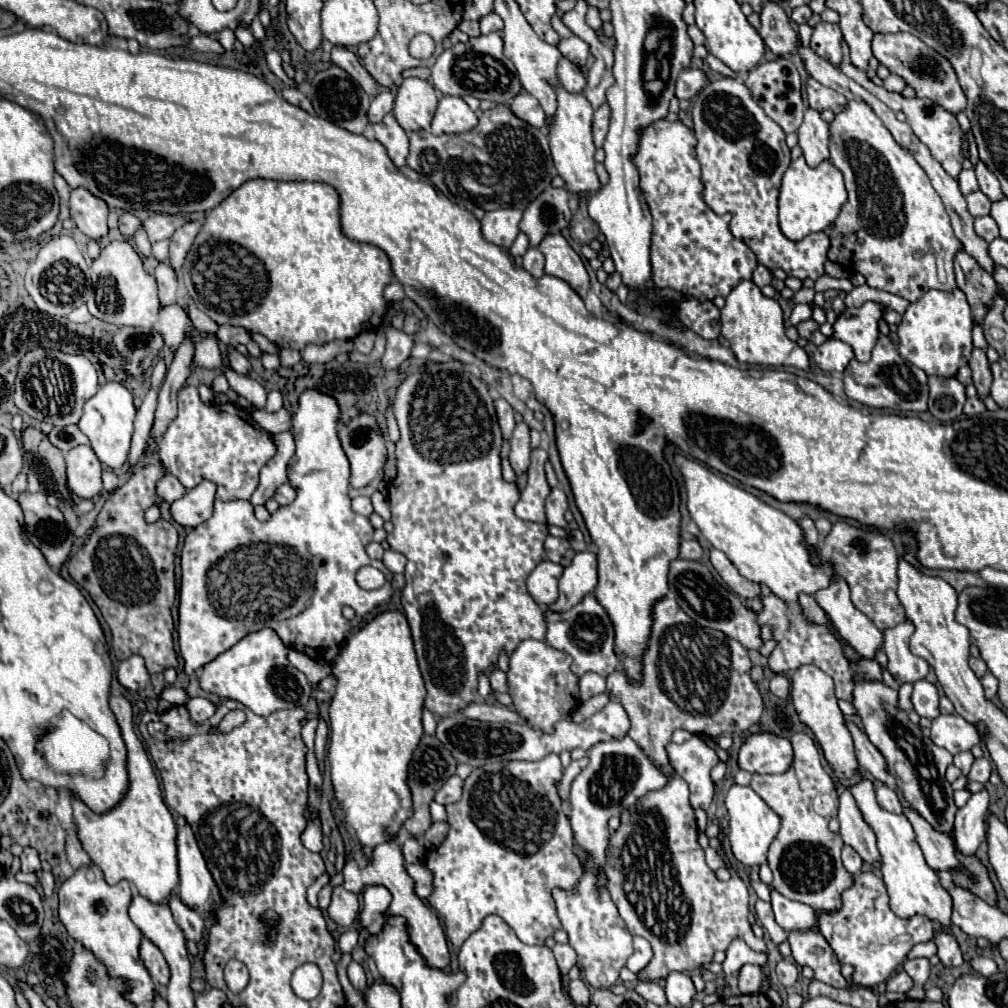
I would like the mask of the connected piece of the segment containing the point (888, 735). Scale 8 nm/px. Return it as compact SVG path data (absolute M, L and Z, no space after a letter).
M856 682L854 706L862 718L866 736L884 754L888 768L894 774L898 764L910 770L912 778L908 782L898 778L904 798L916 812L920 812L920 816L932 824L932 828L946 834L954 828L954 814L958 810L952 800L952 786L944 780L944 772L952 764L952 754L948 754L944 748L938 748L930 738L922 736L920 728L908 720L908 714L896 708L896 698L898 692L884 686L882 682Z

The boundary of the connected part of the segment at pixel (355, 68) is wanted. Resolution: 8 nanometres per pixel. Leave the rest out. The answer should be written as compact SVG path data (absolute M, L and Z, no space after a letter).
M334 46L332 48L332 62L340 68L344 68L352 78L356 78L360 82L360 86L370 94L376 96L380 90L386 90L384 86L378 86L372 76L362 68L358 56L354 52L350 52L346 46Z

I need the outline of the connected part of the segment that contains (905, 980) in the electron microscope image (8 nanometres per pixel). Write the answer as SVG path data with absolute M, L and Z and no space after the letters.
M900 970L900 972L896 972L888 982L886 982L886 990L888 992L908 992L912 988L912 978L904 972L904 970Z

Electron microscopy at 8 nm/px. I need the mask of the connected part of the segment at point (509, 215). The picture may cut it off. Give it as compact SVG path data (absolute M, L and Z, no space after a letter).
M500 208L486 212L482 218L482 236L502 248L510 248L516 234L520 232L518 224L522 218L522 210L516 208Z

